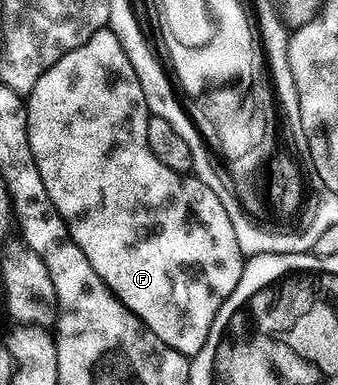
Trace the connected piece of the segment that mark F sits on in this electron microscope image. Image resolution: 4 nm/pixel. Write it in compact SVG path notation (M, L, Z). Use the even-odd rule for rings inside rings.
M103 27L83 46L75 46L55 66L48 68L35 82L35 86L27 94L27 142L31 142L31 154L35 154L35 166L39 166L39 175L43 178L43 186L47 186L47 194L51 194L51 202L55 202L55 210L63 218L69 236L87 254L87 262L103 278L105 285L127 306L140 320L146 324L167 346L179 350L192 358L203 350L203 342L207 342L207 334L211 330L211 322L215 322L215 314L219 314L219 306L227 302L231 290L239 286L239 278L245 269L246 257L239 250L239 242L235 242L235 226L231 226L231 218L227 218L227 210L223 210L223 202L211 191L198 176L176 172L171 166L163 166L159 158L151 150L147 142L147 122L151 115L147 102L143 98L143 86L139 86L139 78L135 78L135 66L131 66L131 58L127 58L127 50L119 46L119 38Z

